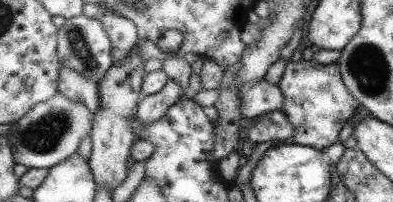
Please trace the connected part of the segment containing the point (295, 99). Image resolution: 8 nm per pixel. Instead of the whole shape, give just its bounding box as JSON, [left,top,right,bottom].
[277,59,359,150]

